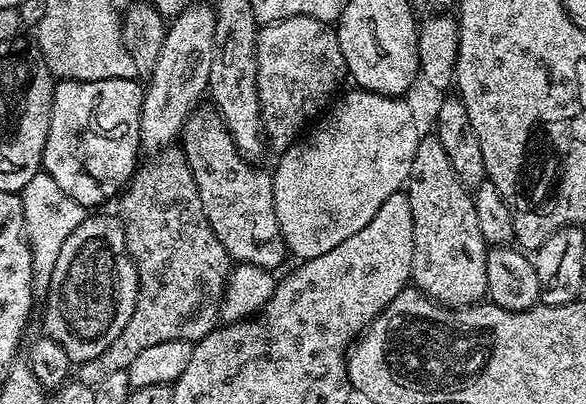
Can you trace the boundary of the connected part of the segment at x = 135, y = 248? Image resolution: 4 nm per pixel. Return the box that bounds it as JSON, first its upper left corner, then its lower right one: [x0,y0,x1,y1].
[75,147,230,388]

